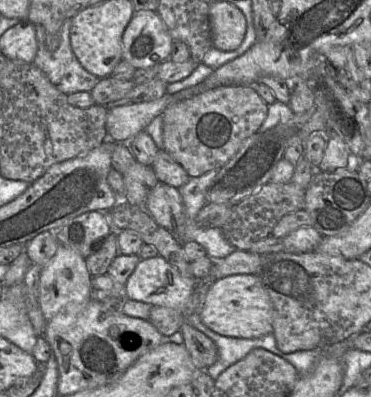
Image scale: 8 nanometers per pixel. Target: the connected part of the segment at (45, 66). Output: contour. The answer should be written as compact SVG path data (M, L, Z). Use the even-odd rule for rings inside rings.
M71 20L64 21L61 27L61 41L55 51L49 51L46 47L45 28L42 25L35 25L37 53L33 60L33 64L49 81L67 95L75 92L91 92L100 80L81 65L72 50Z

